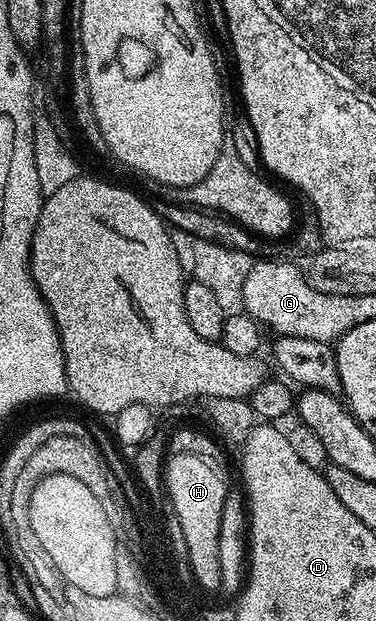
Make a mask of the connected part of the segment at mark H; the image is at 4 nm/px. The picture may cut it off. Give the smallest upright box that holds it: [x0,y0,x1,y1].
[165,454,229,586]

